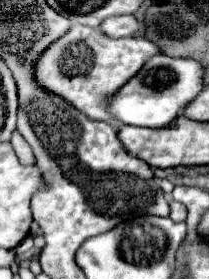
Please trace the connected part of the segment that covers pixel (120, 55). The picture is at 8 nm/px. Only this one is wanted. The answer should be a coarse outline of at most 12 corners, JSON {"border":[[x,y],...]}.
{"border":[[75,24],[37,62],[37,82],[85,116],[107,102],[159,46]]}

